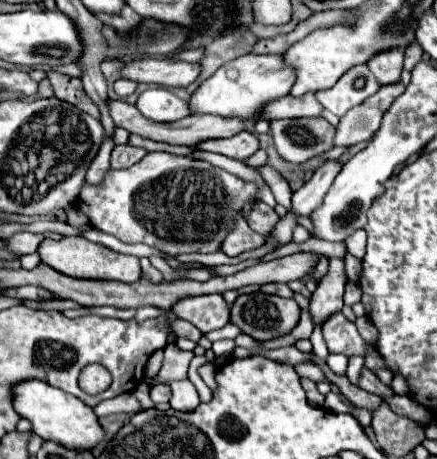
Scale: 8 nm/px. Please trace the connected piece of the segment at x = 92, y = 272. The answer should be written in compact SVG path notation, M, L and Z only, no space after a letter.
M64 236L60 240L42 240L38 246L38 254L44 264L52 266L54 270L76 276L76 278L100 278L100 280L120 280L120 282L136 282L140 280L140 262L136 256L126 256L112 252L102 244L94 244L84 236Z

